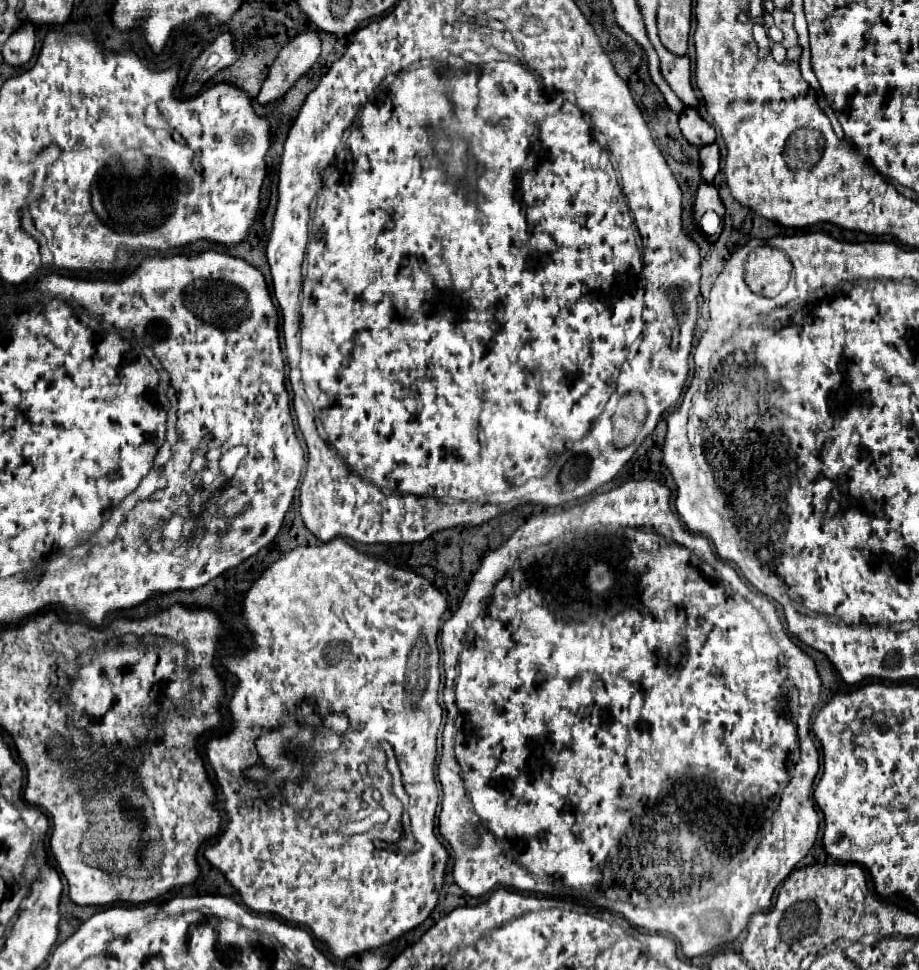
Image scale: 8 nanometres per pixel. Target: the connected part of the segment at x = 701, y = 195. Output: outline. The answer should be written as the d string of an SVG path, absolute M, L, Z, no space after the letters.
M702 182L698 186L698 194L696 194L696 202L694 202L694 216L702 218L708 210L714 210L720 218L724 218L724 204L722 204L722 198L720 198L716 186Z

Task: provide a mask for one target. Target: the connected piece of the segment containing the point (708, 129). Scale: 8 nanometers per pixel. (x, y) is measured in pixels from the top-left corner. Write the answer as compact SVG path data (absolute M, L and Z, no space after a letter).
M688 106L680 114L680 130L684 138L694 146L706 146L716 140L716 130L700 116L698 108Z

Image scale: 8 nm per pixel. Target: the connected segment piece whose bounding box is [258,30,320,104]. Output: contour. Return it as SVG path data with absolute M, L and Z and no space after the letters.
M314 30L296 34L274 60L270 74L258 94L260 104L278 100L290 86L310 70L320 56L320 36Z

